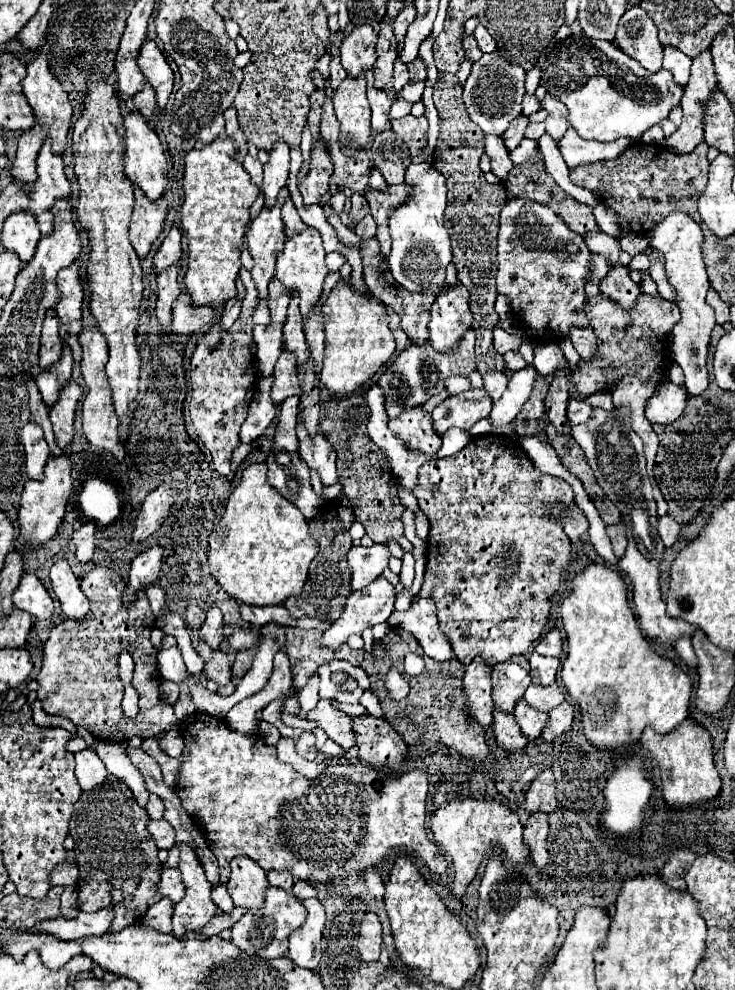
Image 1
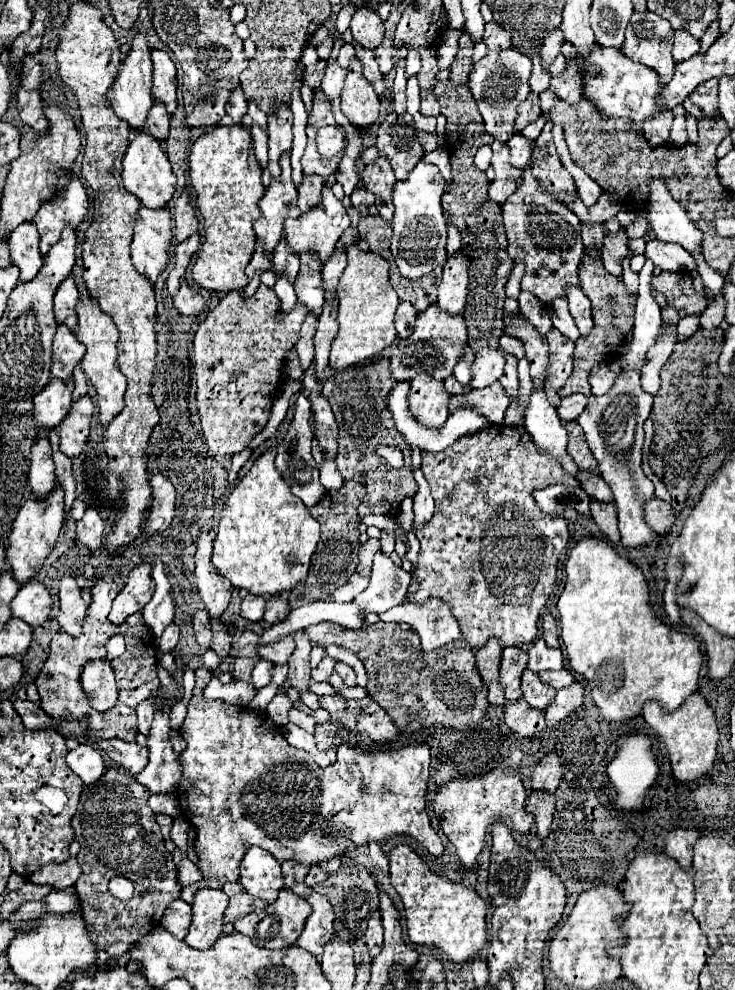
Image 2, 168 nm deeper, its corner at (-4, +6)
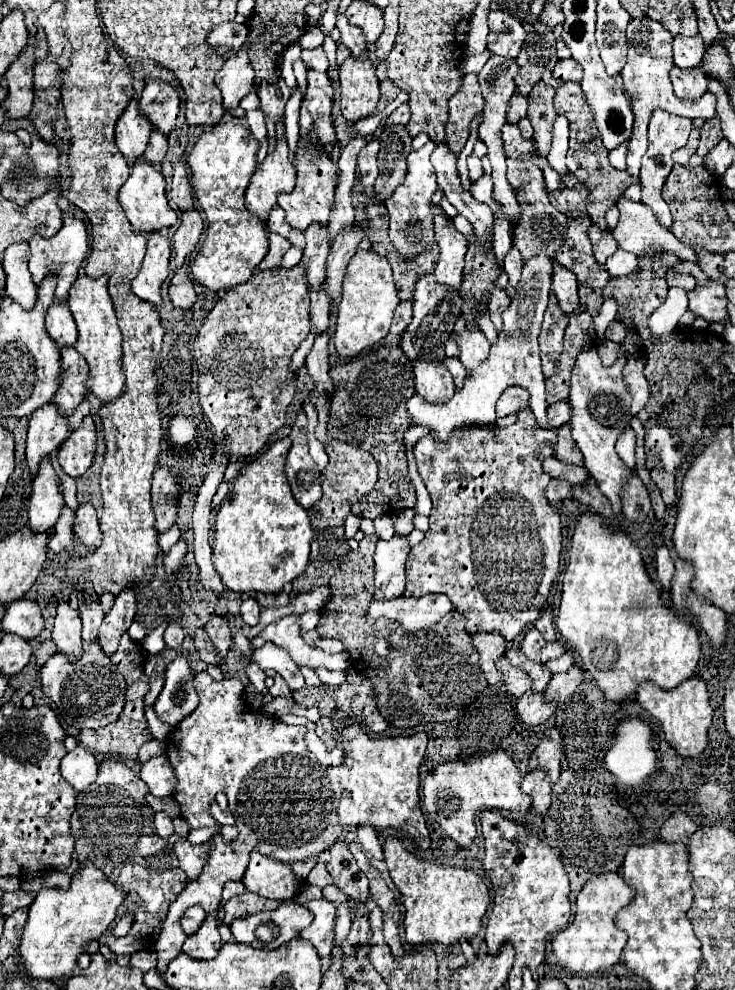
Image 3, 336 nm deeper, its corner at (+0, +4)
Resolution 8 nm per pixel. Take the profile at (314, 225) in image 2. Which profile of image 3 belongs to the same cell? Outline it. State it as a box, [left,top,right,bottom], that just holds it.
[277,146,335,232]

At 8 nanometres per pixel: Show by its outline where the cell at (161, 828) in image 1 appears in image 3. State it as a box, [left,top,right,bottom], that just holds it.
[153,812,173,838]

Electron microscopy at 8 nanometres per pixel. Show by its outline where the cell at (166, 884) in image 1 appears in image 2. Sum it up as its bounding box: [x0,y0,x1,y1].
[173,848,203,886]

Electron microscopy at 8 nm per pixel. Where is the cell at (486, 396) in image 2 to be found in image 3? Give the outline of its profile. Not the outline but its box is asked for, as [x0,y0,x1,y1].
[497,386,529,416]

